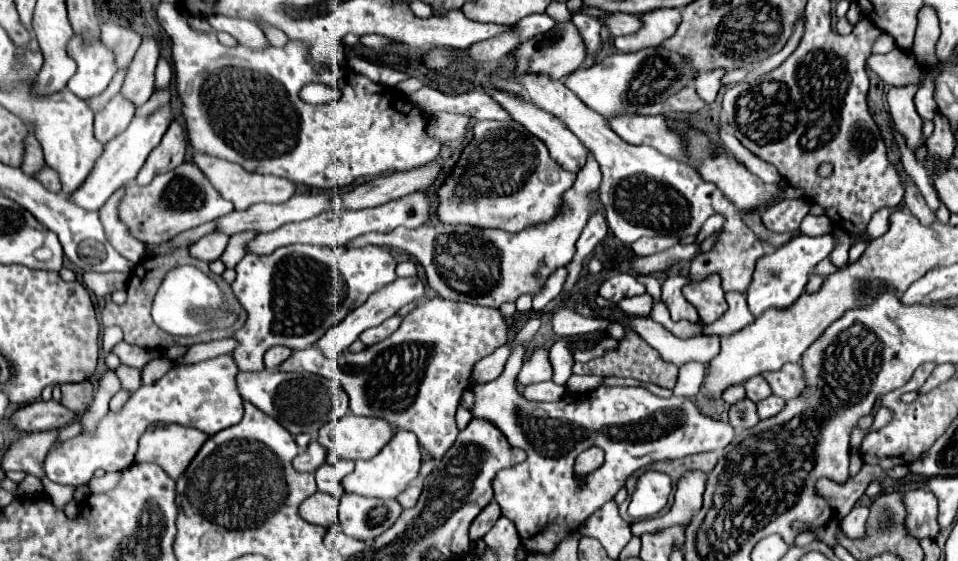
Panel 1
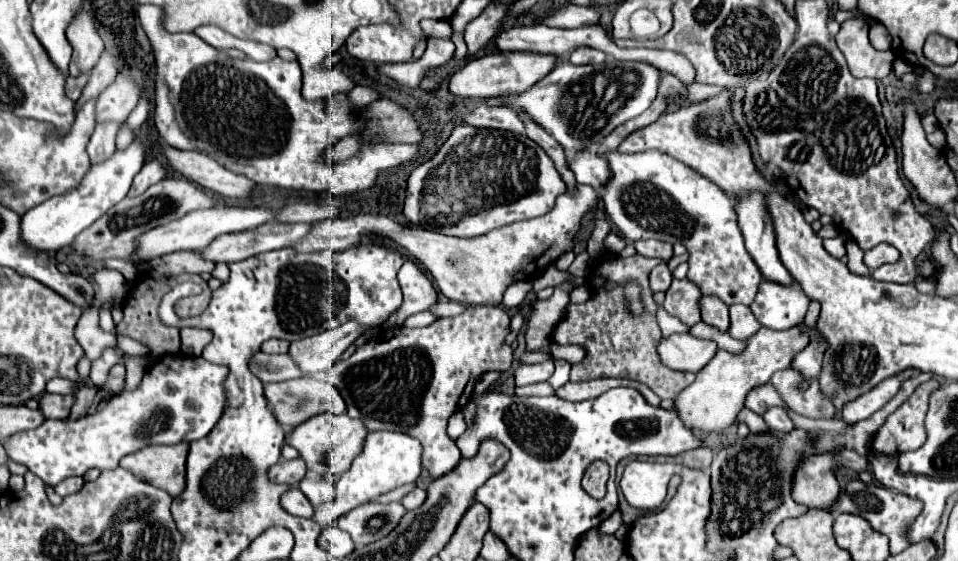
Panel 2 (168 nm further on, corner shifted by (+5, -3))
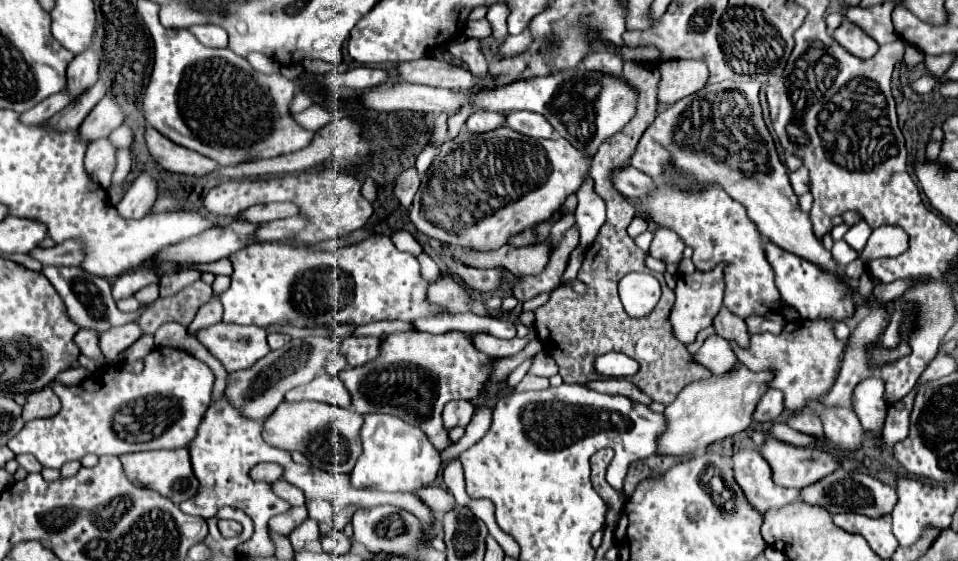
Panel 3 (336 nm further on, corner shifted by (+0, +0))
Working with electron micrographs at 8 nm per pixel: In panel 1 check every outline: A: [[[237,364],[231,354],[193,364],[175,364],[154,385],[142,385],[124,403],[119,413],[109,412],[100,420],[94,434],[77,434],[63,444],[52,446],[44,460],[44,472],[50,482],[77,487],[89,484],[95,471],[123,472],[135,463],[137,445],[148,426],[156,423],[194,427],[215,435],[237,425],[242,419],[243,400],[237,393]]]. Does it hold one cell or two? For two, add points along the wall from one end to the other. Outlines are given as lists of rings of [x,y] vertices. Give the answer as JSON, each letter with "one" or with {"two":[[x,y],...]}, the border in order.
{"A":"one"}

